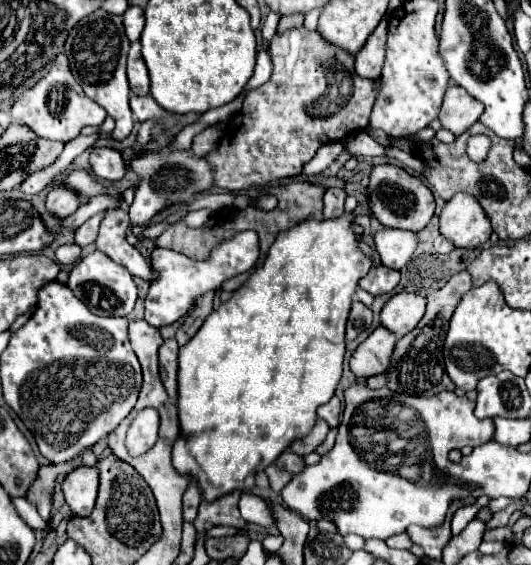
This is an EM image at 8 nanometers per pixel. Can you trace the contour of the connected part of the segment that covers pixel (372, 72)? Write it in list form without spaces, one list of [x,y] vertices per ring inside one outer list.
[[[387,20],[375,28],[367,44],[355,56],[355,72],[361,78],[377,78],[385,60],[385,40],[387,40]]]

